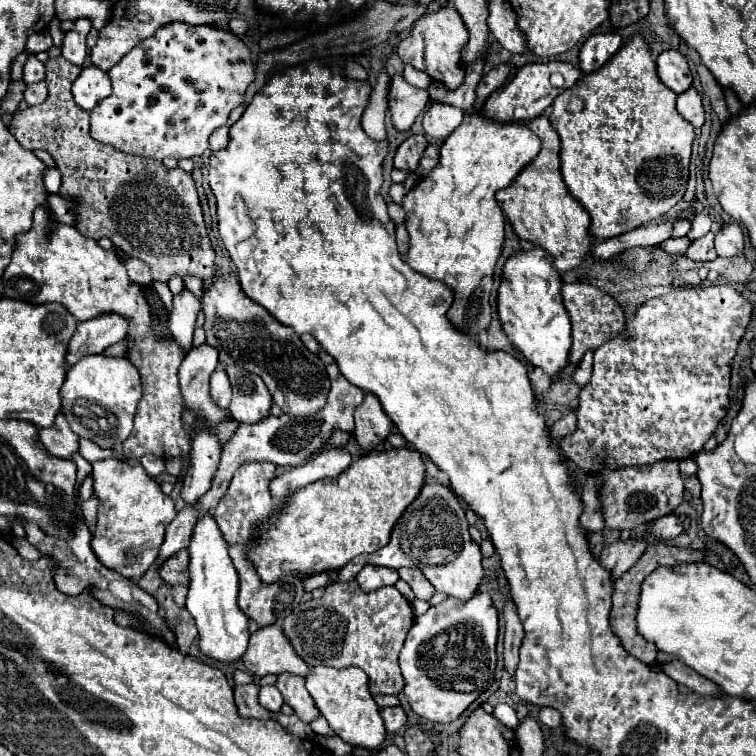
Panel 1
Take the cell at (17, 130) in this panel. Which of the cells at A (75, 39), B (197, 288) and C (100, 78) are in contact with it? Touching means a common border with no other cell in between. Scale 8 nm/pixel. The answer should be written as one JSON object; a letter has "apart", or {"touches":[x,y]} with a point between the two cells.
{"A":{"touches":[71,62]},"B":{"touches":[196,276]},"C":{"touches":[72,94]}}

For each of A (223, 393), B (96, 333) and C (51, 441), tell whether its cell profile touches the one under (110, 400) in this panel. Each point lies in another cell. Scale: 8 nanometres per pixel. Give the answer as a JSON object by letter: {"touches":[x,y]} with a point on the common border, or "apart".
{"A":"apart","B":{"touches":[83,356]},"C":{"touches":[69,425]}}

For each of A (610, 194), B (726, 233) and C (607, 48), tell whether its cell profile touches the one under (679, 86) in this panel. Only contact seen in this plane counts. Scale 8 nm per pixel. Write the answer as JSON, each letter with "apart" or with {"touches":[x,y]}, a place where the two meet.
{"A":{"touches":[661,79]},"B":"apart","C":"apart"}

